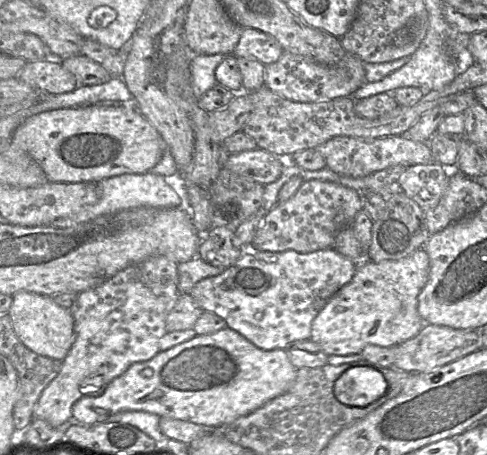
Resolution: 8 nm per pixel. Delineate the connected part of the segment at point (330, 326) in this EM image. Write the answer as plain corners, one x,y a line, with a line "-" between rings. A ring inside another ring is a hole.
423,248
399,260
360,263
352,280
328,300
312,321
310,340
318,344
328,356
346,356
361,353
367,345
390,347
411,339
425,325
418,313
417,302
418,295
428,281
429,267
429,256

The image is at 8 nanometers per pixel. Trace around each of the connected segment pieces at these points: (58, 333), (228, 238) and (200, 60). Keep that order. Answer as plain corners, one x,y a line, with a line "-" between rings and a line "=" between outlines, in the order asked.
20,291
13,295
9,310
17,337
31,351
55,360
63,360
75,340
71,312
55,303
52,296
=
212,227
203,235
198,257
206,263
220,268
231,267
243,254
235,238
235,231
227,227
=
223,54
192,56
190,62
191,83
193,92
198,99
217,84
215,71
225,57

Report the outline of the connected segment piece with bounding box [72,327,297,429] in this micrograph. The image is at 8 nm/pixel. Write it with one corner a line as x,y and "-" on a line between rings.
225,327
213,334
208,335
196,335
191,340
176,345
166,351
159,351
153,358
145,362
138,362
132,364
124,373
116,377
105,390
99,395
83,396
76,401
72,407
72,417
78,423
84,425
94,425
96,423
106,422
107,419
119,412
125,411
144,411
152,414
159,415
160,417
169,417
172,419
189,421
194,424
202,425
208,429
216,428
226,423
231,423
241,416
248,415
258,408
265,405
272,399
285,393
293,384
296,378
297,368
290,362
286,350
274,349
274,350
262,350
248,341
238,332

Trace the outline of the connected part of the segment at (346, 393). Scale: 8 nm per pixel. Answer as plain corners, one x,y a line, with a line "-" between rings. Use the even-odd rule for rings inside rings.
359,366
346,370
335,381
333,392
344,405
363,408
383,396
387,382
372,367

